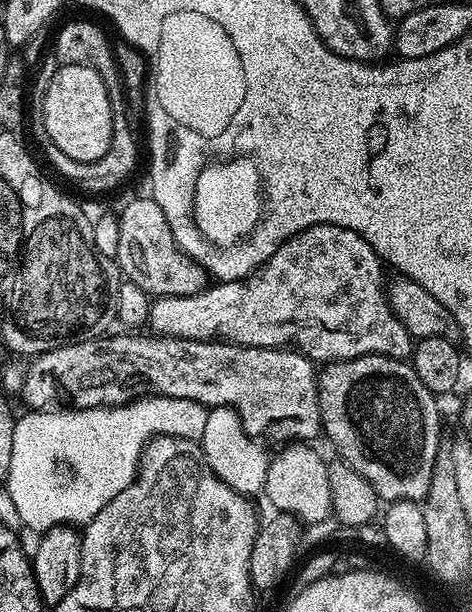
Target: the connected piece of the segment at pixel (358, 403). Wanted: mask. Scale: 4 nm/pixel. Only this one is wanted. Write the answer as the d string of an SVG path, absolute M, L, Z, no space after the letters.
M373 353L350 361L335 361L327 364L318 375L318 402L325 436L330 436L335 451L342 456L339 458L368 479L379 498L386 503L422 503L428 495L438 449L444 444L438 401L439 398L420 383L420 375L416 375L413 364L396 357Z

